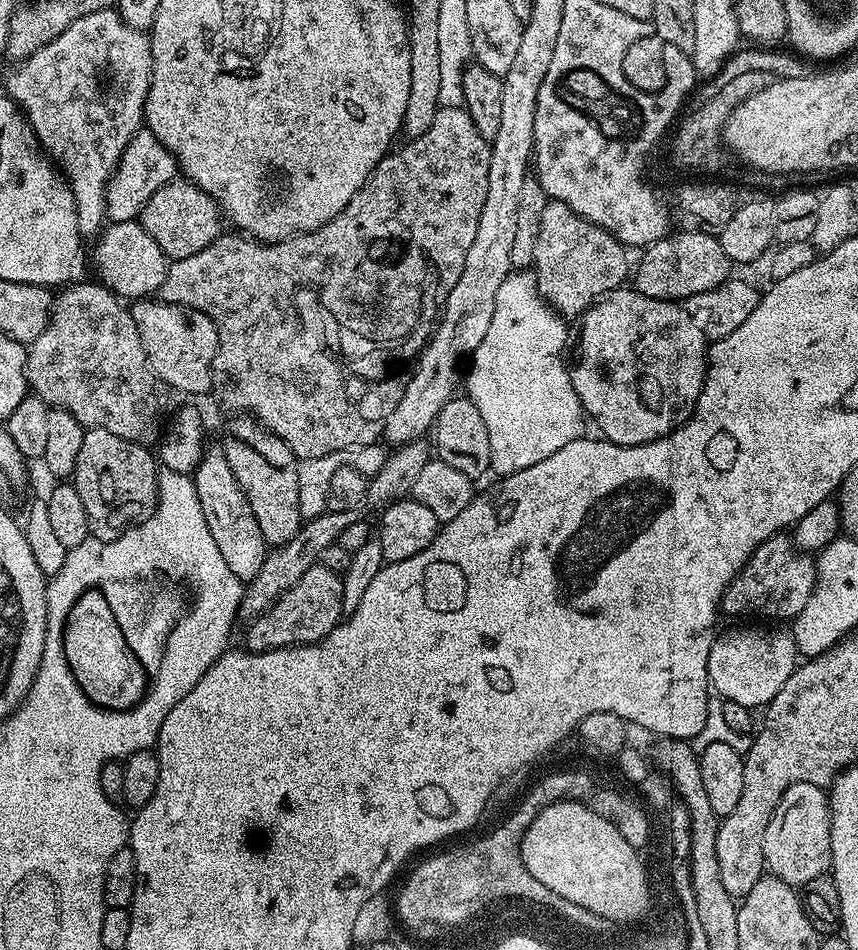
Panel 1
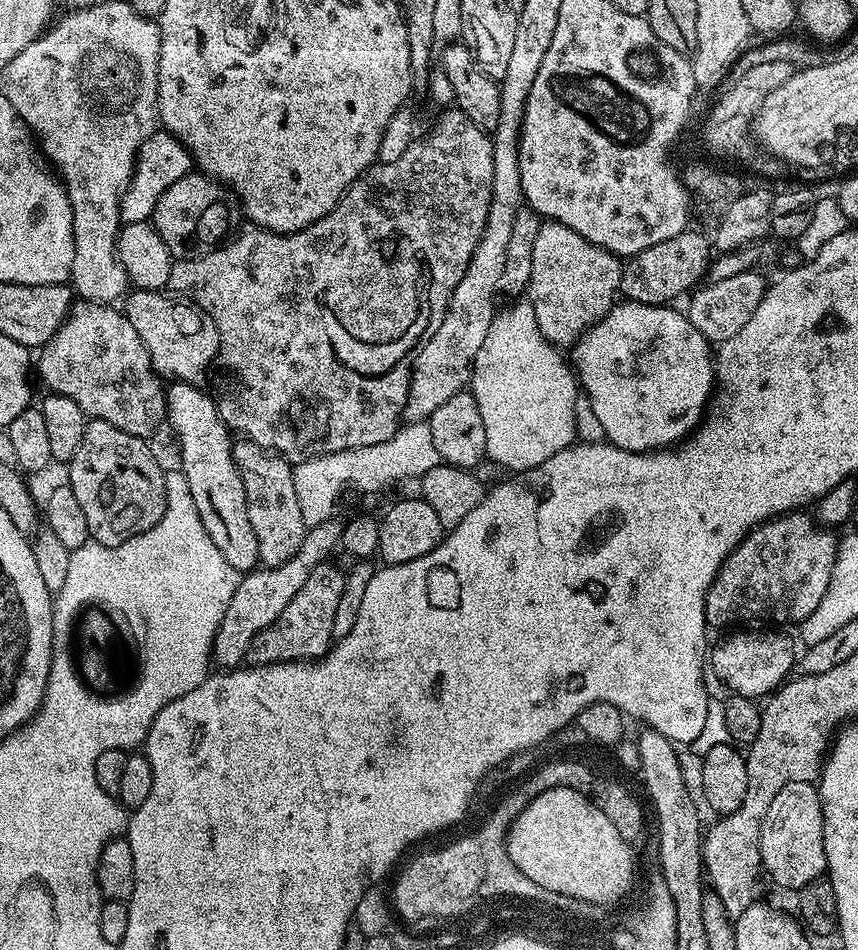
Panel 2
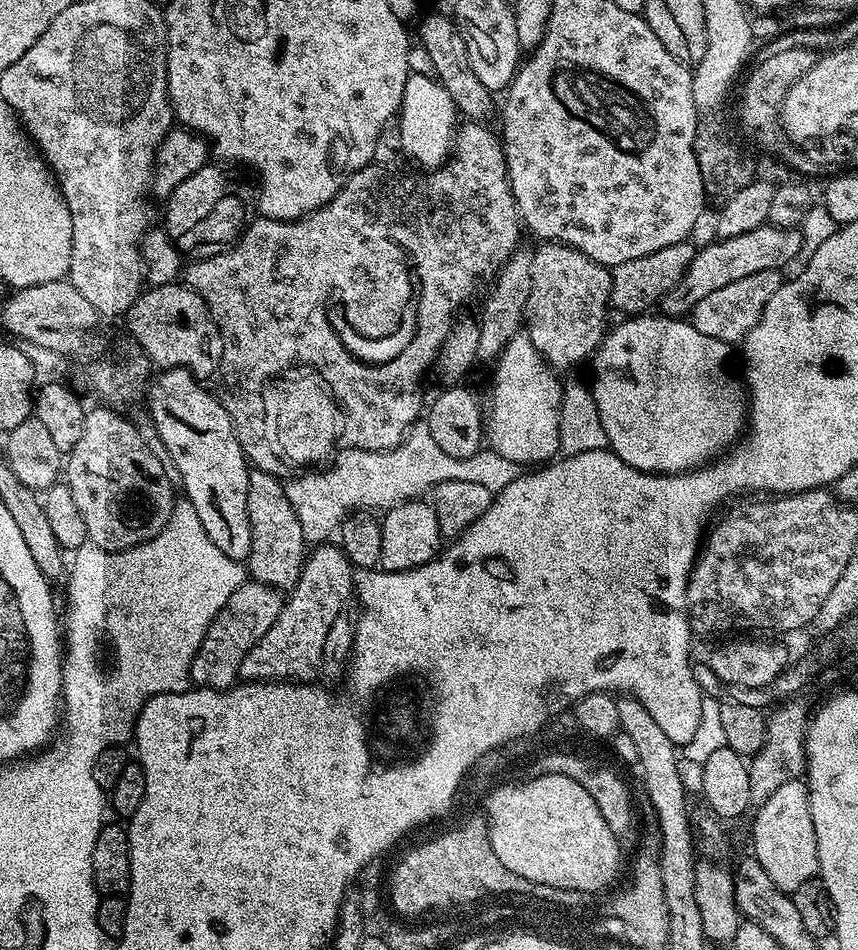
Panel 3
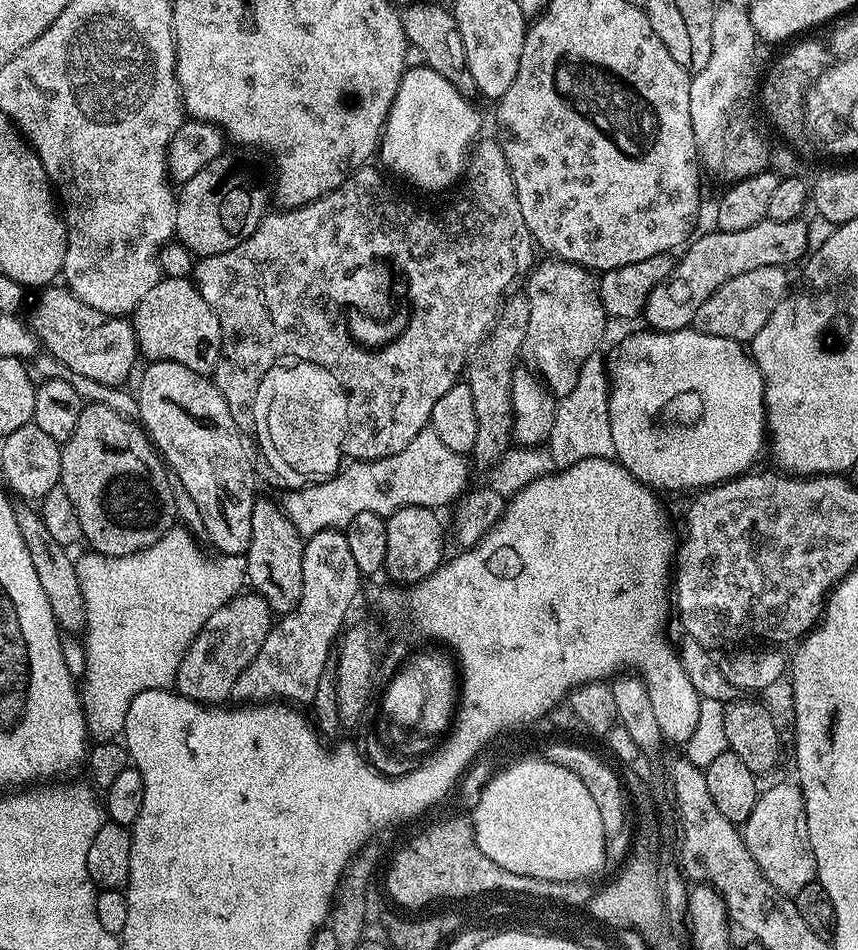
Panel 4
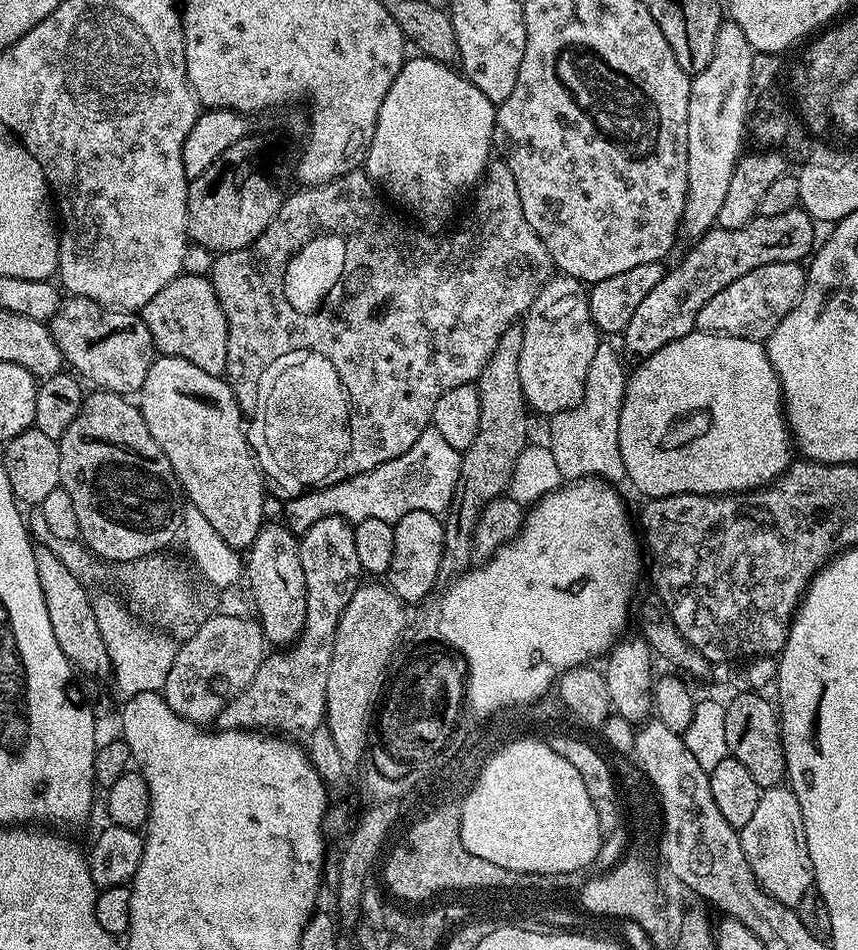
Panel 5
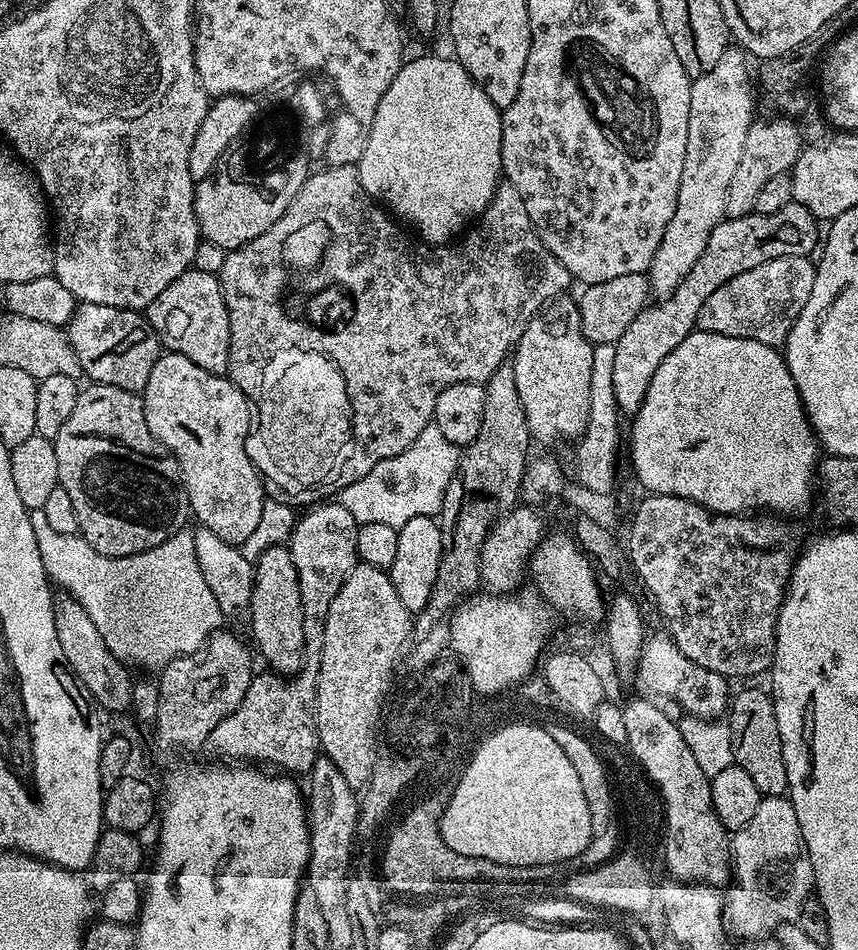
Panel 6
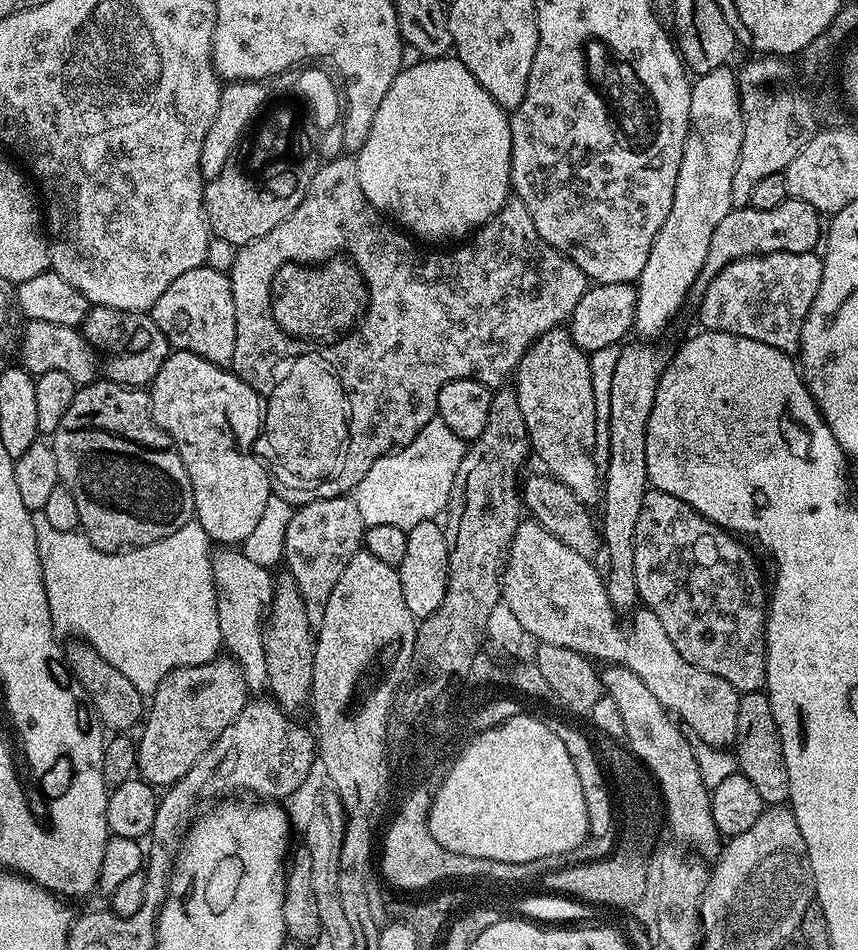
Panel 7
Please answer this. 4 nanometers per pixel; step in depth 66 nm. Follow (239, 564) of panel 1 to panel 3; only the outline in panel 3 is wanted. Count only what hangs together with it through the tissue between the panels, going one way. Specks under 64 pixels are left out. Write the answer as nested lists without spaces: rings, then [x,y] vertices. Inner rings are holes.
[[[185,368],[157,371],[146,392],[147,411],[181,475],[179,487],[210,534],[210,542],[222,554],[244,562],[252,545],[250,510],[246,510],[250,461],[235,436],[230,414],[200,384]]]

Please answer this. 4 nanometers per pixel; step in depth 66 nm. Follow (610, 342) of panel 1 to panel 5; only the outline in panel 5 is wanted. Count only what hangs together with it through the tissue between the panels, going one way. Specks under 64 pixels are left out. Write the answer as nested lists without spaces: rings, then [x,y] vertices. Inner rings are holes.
[[[699,330],[686,334],[666,346],[662,350],[654,350],[654,354],[643,357],[636,369],[627,377],[621,418],[618,425],[618,448],[622,454],[627,483],[632,483],[644,498],[658,496],[677,496],[678,494],[739,494],[763,488],[772,483],[787,471],[794,460],[794,441],[788,427],[788,419],[784,417],[784,390],[780,379],[768,357],[768,349],[759,340],[719,336],[716,332]]]

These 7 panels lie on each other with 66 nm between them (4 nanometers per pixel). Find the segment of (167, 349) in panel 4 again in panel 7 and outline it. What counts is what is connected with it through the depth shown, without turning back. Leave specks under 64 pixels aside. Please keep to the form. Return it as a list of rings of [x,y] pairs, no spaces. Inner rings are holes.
[[[207,266],[186,270],[170,286],[150,310],[152,321],[166,334],[173,349],[198,354],[206,362],[221,366],[231,365],[234,358],[234,338],[238,331],[234,318],[234,298],[228,273]]]

